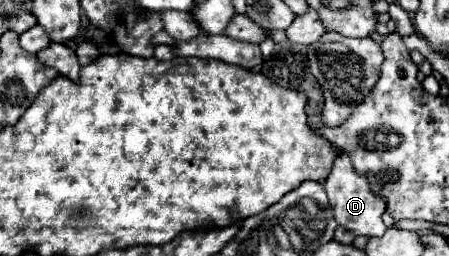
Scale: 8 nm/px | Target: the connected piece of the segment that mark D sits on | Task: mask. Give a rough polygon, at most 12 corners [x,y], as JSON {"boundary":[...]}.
{"boundary":[[340,153],[324,183],[334,219],[382,237],[386,201]]}

